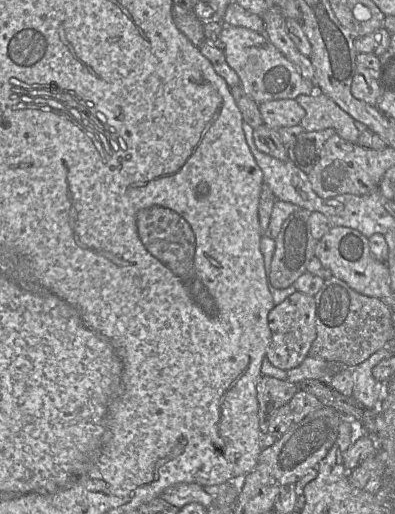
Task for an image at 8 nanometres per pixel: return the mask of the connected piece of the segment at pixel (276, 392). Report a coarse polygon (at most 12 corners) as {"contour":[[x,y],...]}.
{"contour":[[262,375],[256,389],[260,431],[289,404],[295,383]]}

